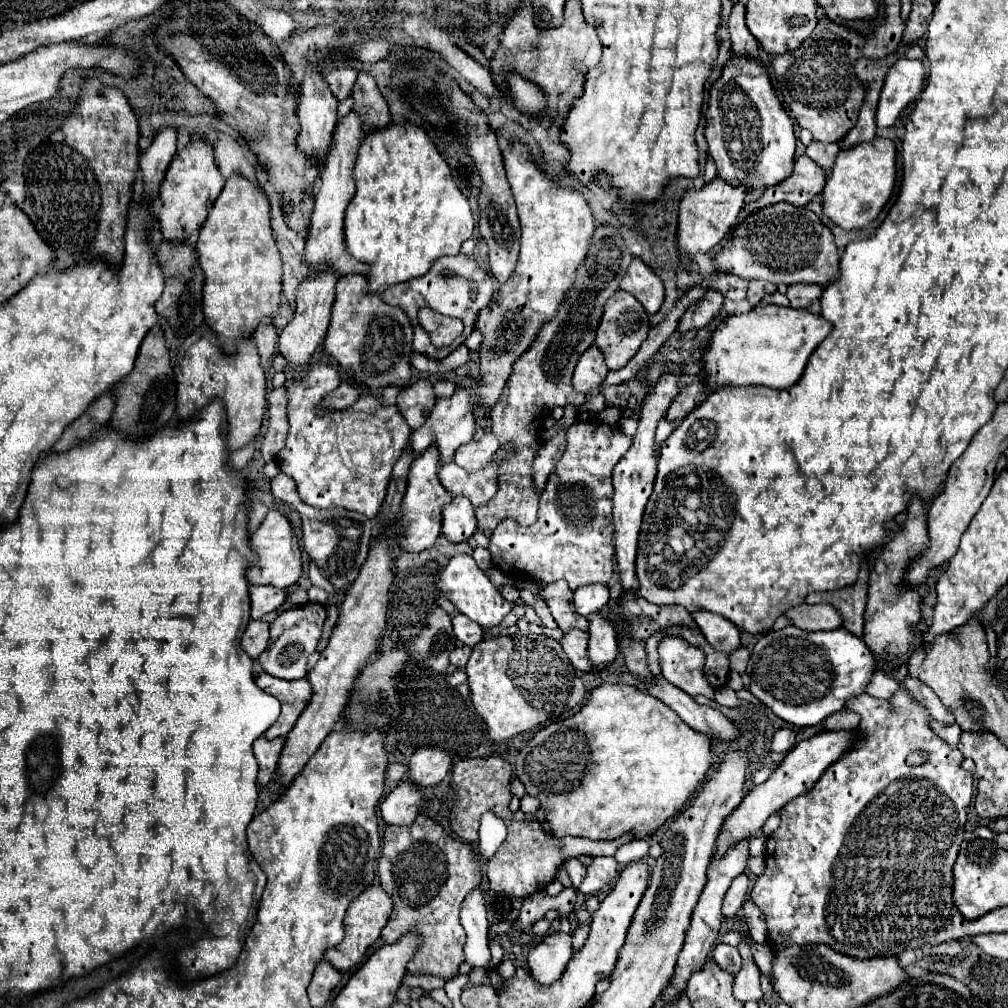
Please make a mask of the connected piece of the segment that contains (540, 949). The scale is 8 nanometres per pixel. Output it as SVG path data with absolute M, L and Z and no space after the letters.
M555 933L545 936L543 942L529 950L527 956L531 976L543 986L549 986L559 980L565 972L569 958L573 956L572 934Z

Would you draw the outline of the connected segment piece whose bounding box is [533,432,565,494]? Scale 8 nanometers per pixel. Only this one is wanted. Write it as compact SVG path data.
M559 432L555 438L551 438L537 454L533 460L533 486L537 494L543 492L545 482L549 472L555 468L557 460L561 458L561 452L565 450L565 432Z

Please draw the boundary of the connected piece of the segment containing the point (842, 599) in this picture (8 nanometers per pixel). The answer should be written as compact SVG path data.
M863 560L855 584L831 592L811 592L805 596L805 602L831 604L841 614L843 628L847 628L855 636L863 636L863 610L867 604L867 588L869 588L869 566L867 560Z

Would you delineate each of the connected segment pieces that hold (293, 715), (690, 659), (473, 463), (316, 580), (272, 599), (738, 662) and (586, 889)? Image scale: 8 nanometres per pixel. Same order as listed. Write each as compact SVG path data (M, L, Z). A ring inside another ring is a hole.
M263 672L257 678L257 684L261 690L269 692L271 696L279 698L281 702L281 716L277 718L277 722L265 732L267 740L273 740L277 736L287 736L287 732L295 726L297 718L301 716L301 712L305 710L305 706L309 704L313 690L311 684L303 678L303 680L295 680L295 682L285 682L281 678L269 676L267 672Z
M663 636L659 642L659 662L661 674L689 696L715 696L715 690L703 672L705 652L695 644L689 644L681 636Z
M487 432L479 442L469 442L461 448L457 448L453 460L461 466L467 468L469 472L475 472L479 468L483 468L487 464L487 460L491 460L491 456L495 454L495 450L499 448L497 438Z
M314 562L309 564L309 578L313 585L321 587L328 592L329 599L327 604L336 605L336 600L334 599L336 592L332 584L329 582L329 580L327 580L327 578L325 578L325 576L322 574L321 568L319 568Z
M251 586L251 618L263 618L265 614L277 610L285 600L285 590L273 586Z
M745 646L735 648L735 650L729 654L729 662L731 662L731 670L733 670L733 672L743 674L745 668L747 668L747 662L749 662L749 650L747 650Z
M595 856L593 862L589 864L589 872L585 880L579 886L579 892L597 894L605 890L615 876L617 876L617 860L609 856Z

